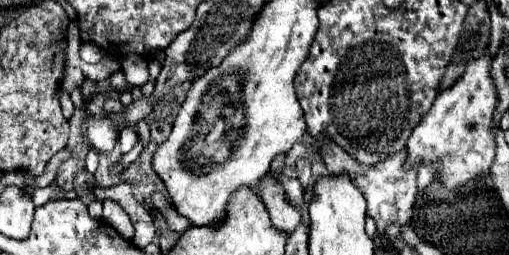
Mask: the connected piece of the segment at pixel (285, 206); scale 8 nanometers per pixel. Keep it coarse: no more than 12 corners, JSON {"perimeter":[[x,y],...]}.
{"perimeter":[[270,175],[259,184],[272,224],[292,232],[300,210],[285,200],[284,188]]}

